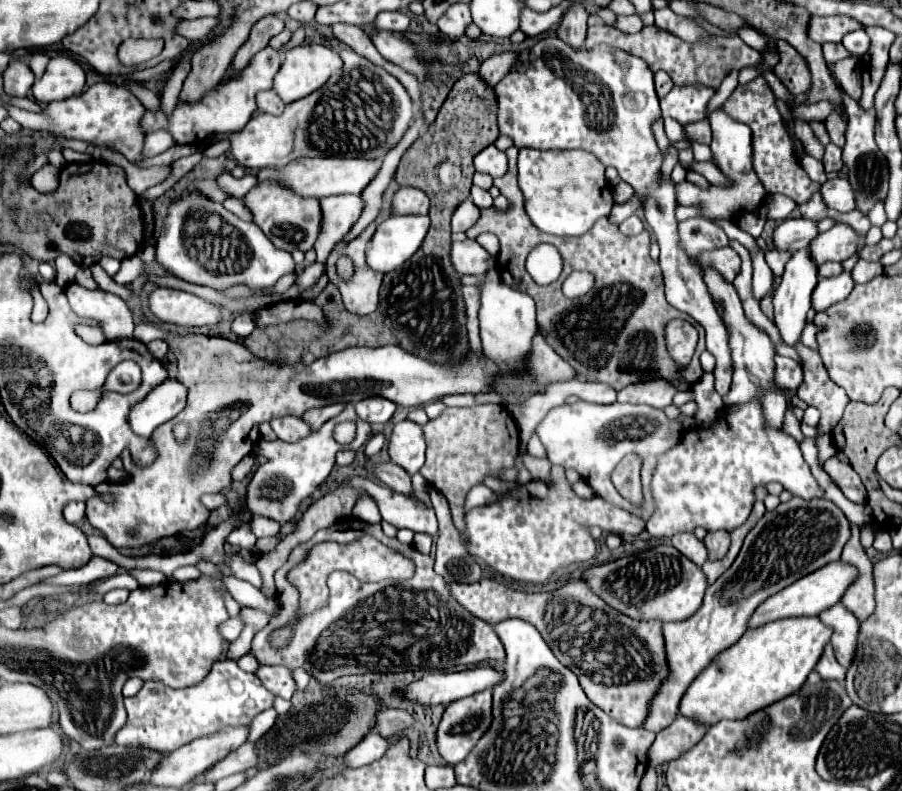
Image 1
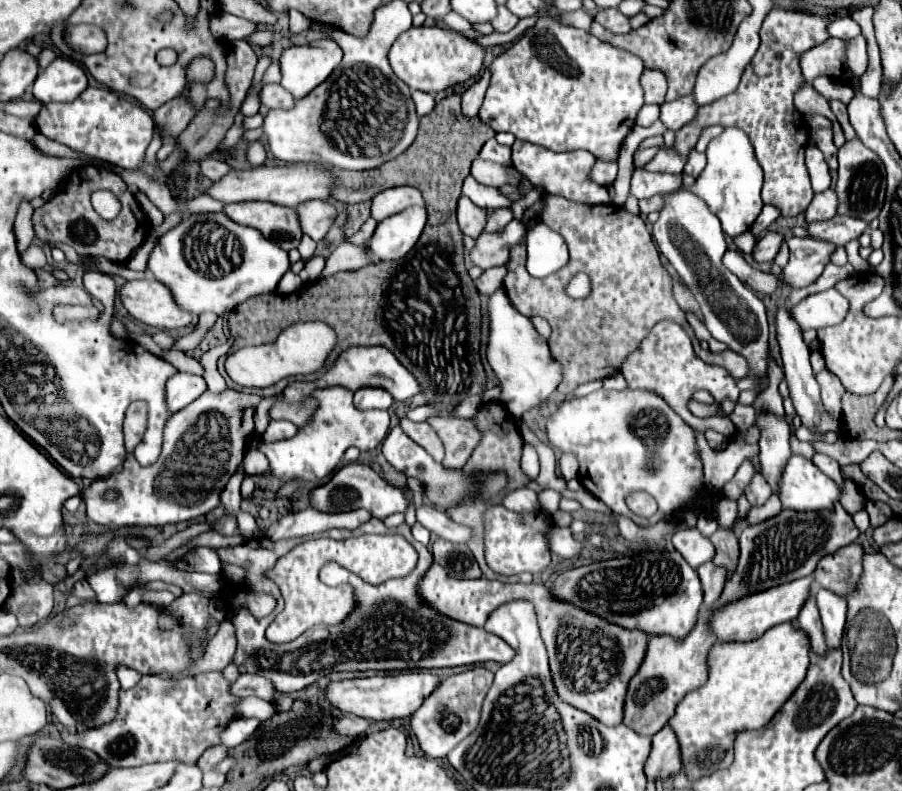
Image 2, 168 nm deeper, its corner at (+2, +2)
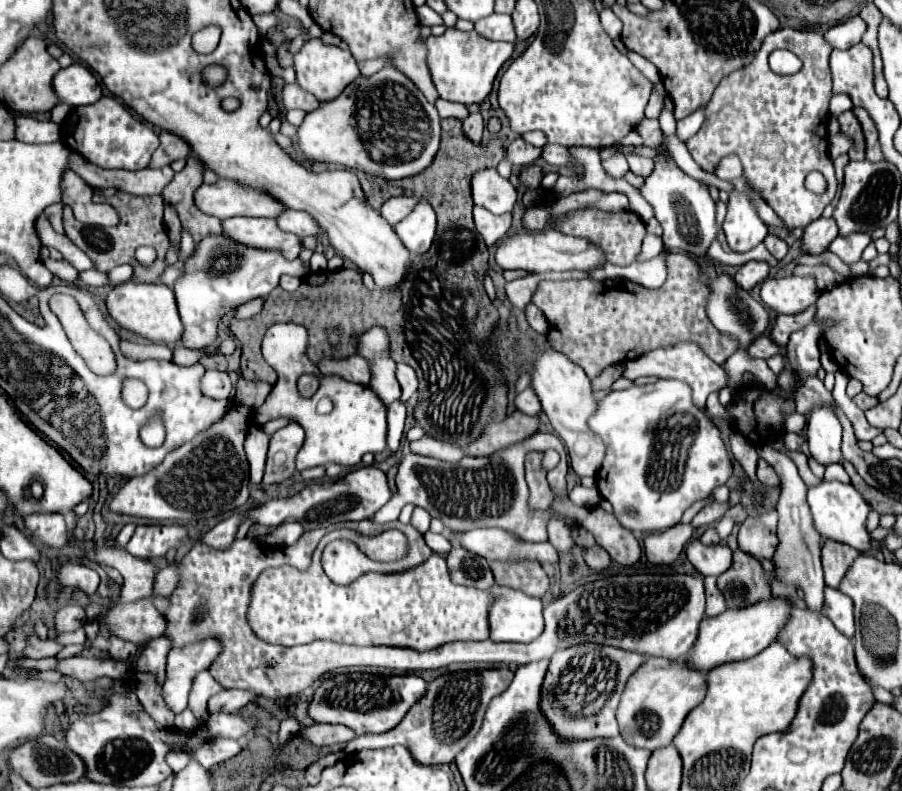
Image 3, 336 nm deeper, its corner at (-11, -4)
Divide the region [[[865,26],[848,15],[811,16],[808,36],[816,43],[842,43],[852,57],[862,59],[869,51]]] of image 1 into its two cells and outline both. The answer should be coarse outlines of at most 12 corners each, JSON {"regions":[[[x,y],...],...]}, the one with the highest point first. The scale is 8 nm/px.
{"regions":[[[813,15],[808,36],[823,46],[864,28],[848,15]],[[864,29],[843,36],[842,44],[852,57],[862,59],[870,37]]]}

